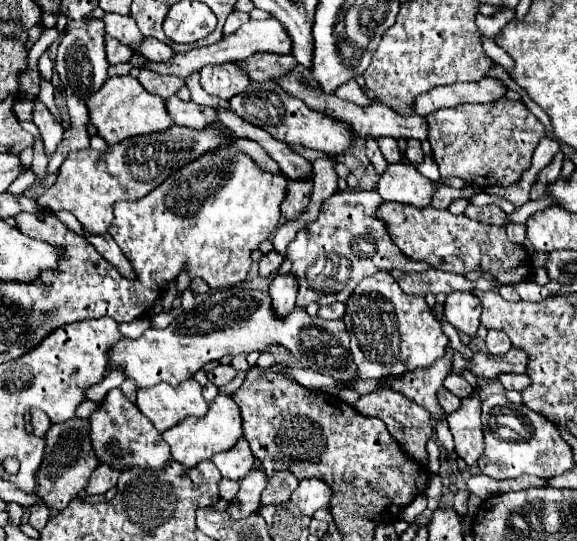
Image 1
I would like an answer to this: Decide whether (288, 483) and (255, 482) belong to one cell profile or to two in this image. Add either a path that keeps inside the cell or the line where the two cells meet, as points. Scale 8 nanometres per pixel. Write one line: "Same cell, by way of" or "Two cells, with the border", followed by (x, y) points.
Two cells, with the border (260, 508), (260, 497), (263, 493), (263, 490), (265, 489), (265, 486), (267, 485), (268, 477)

